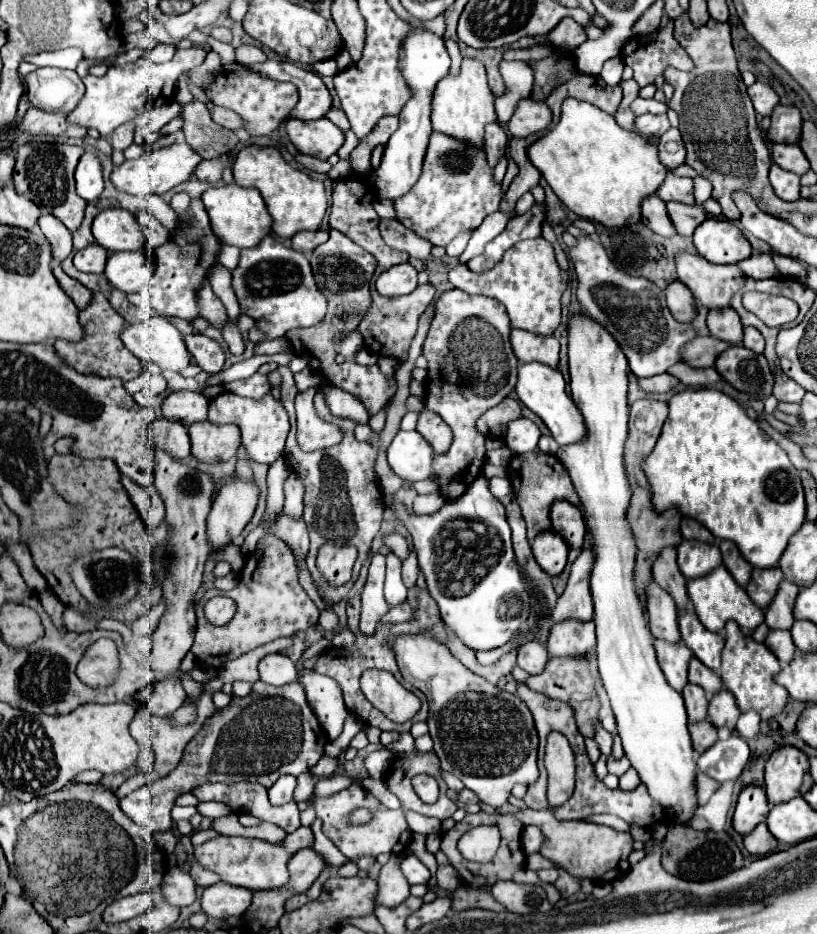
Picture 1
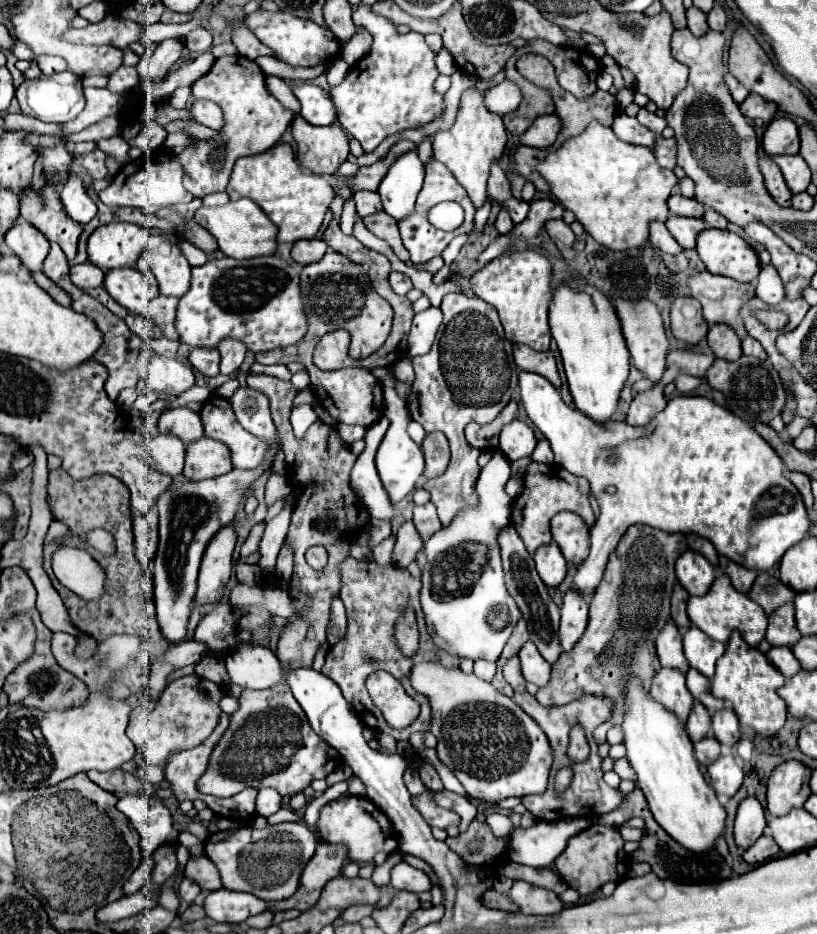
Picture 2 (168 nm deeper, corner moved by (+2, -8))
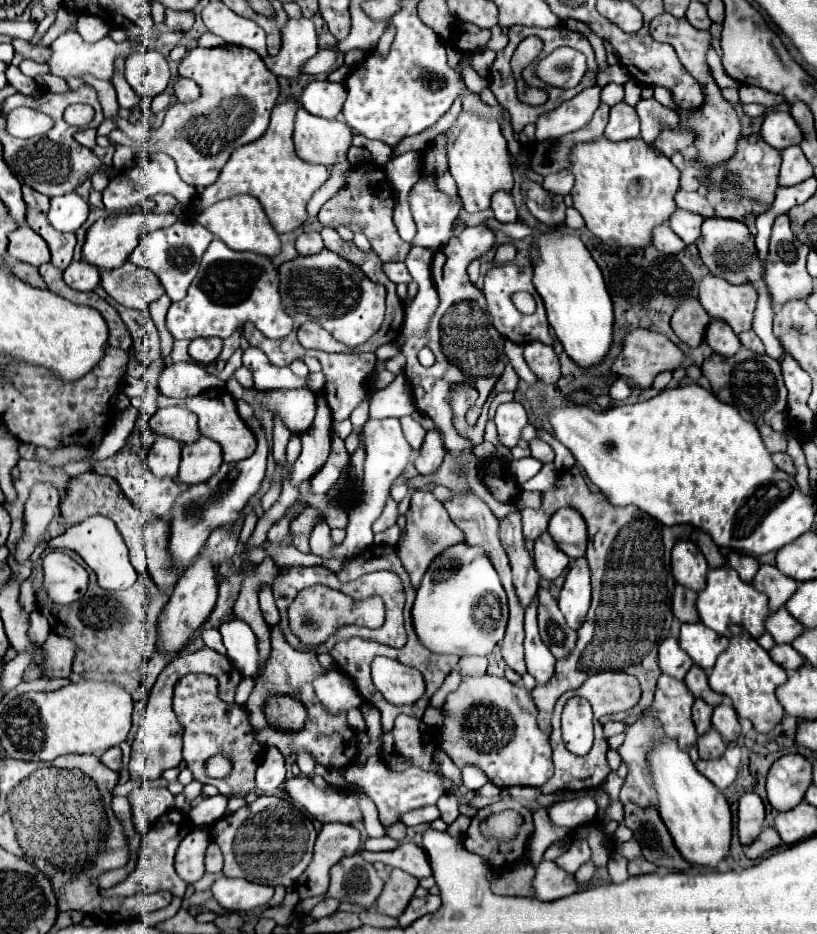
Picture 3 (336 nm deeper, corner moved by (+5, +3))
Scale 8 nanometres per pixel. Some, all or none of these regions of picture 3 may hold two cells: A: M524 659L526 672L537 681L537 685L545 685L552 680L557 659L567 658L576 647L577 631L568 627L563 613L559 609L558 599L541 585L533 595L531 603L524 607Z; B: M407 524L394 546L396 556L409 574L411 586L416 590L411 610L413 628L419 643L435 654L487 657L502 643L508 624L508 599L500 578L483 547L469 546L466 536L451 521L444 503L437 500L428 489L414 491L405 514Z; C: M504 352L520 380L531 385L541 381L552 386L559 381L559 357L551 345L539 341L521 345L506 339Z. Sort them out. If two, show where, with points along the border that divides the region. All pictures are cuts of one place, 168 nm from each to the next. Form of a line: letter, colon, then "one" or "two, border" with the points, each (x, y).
A: two, border (537, 592), (537, 629), (540, 640), (556, 659)
B: two, border (465, 541), (448, 547), (429, 565), (422, 575), (416, 591)
C: two, border (524, 345), (523, 357), (538, 380)

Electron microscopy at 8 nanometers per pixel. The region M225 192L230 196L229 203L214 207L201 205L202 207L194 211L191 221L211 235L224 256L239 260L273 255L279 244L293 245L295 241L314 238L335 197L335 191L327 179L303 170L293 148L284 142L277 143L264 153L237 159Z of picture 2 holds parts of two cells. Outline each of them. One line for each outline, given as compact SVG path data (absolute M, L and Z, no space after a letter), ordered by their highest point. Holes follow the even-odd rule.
M284 142L277 143L264 153L237 159L225 192L231 201L243 198L254 201L278 227L278 245L293 245L295 241L314 238L335 197L327 179L303 170L293 148Z
M243 198L237 201L230 200L225 205L201 206L197 211L194 211L191 221L211 235L224 256L231 259L246 260L273 255L277 252L278 227L272 223L266 213L254 201Z

